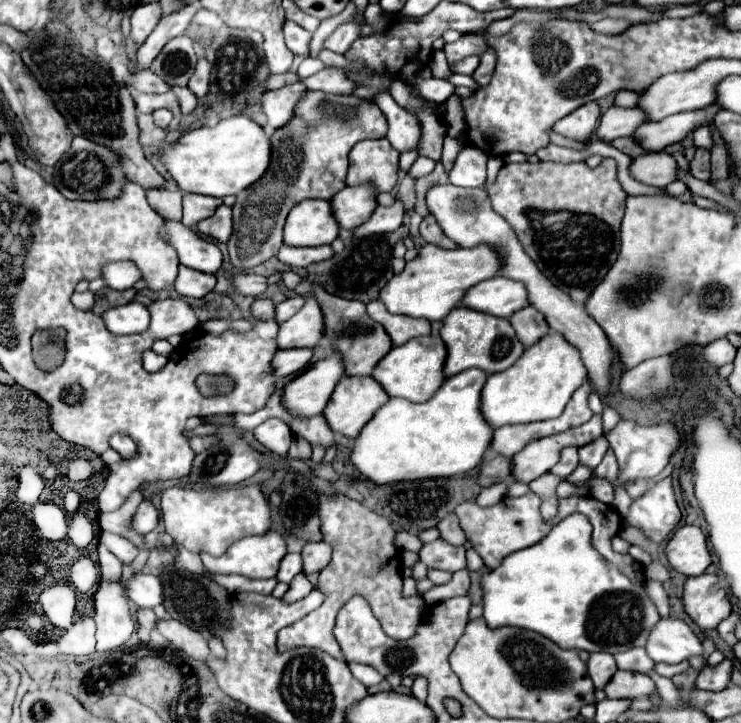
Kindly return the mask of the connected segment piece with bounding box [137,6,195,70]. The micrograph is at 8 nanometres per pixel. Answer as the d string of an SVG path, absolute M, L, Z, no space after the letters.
M185 6L179 12L163 18L163 20L159 20L159 24L155 26L155 30L145 40L145 44L137 50L137 70L149 68L149 64L155 60L155 56L161 52L161 48L171 38L183 34L189 28L193 16L195 16L195 8L193 6Z

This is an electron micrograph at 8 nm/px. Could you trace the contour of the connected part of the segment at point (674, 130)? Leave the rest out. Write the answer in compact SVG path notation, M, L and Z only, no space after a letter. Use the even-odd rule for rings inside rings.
M711 104L703 110L693 110L693 112L681 112L681 114L673 114L667 116L659 122L647 122L641 124L635 130L635 140L641 148L649 150L649 152L659 152L669 144L681 142L689 132L693 132L697 126L703 126L707 122L713 120L715 112L719 110L719 106Z

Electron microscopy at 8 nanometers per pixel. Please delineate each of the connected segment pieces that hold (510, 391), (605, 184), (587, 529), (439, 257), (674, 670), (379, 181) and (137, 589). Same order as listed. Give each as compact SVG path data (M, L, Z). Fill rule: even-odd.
M549 332L537 344L525 348L523 356L511 368L497 372L495 376L487 376L481 390L481 414L491 428L557 418L585 378L587 370L579 358L579 352L567 344L561 334Z
M605 158L593 170L583 162L503 164L495 184L485 186L485 190L495 212L513 226L539 270L557 288L583 302L619 252L619 224L627 194L617 180L615 160Z
M575 514L561 520L539 544L513 552L503 558L499 568L481 574L483 590L483 618L491 628L515 626L527 628L541 636L547 636L563 650L587 650L587 652L625 652L629 646L645 646L649 630L657 624L659 612L647 598L643 586L631 584L613 564L603 560L591 546L591 524L585 516Z
M425 244L421 248L421 254L417 254L411 262L405 264L403 272L395 274L379 292L379 300L385 304L385 308L391 314L405 314L411 318L425 318L429 322L443 320L451 308L455 308L465 290L493 278L501 268L501 256L499 252L483 246L477 248L455 248L445 250L433 244Z
M685 660L685 662L679 662L679 664L657 664L657 666L655 666L655 672L657 672L659 676L673 678L675 674L679 674L679 672L683 672L683 670L687 670L687 668L689 668L689 662Z
M385 138L355 144L355 148L349 154L347 184L371 184L377 194L391 192L398 178L398 165L391 166L391 161L397 161L399 155Z
M131 574L131 578L125 582L125 590L129 600L143 608L153 608L163 602L161 580L153 574Z

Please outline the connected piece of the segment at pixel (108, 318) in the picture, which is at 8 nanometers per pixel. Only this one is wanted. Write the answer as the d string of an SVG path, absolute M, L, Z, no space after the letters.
M129 302L125 306L109 308L103 312L103 322L109 332L123 336L123 334L139 334L145 332L149 326L149 312L141 302Z

